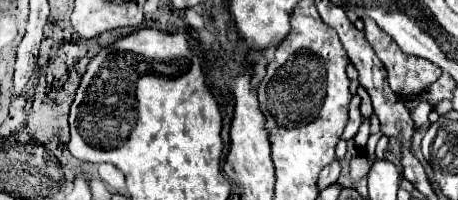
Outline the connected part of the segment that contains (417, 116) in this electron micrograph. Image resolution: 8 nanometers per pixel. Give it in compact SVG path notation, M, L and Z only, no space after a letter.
M421 98L419 106L411 112L411 118L415 122L415 126L419 124L427 124L427 116L429 116L429 110L431 110L431 104L427 102L427 98Z

